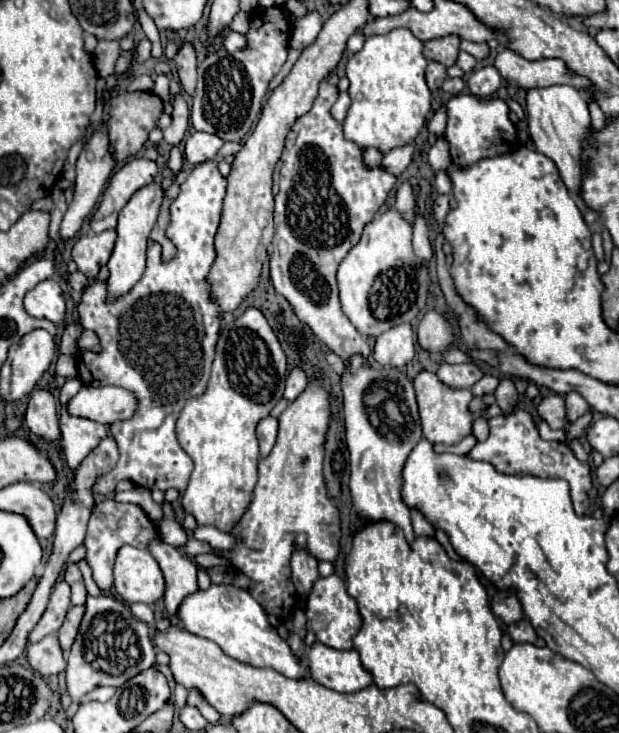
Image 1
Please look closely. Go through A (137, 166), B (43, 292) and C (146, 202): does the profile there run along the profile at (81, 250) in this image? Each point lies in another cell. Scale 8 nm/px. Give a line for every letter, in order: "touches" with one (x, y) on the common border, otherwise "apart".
A: touches (103, 231)
B: apart
C: touches (113, 247)

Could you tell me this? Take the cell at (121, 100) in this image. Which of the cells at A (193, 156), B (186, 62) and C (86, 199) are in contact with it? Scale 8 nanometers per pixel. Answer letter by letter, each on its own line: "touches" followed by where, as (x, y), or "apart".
A: apart
B: apart
C: touches (109, 145)

